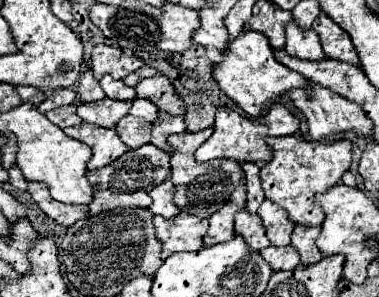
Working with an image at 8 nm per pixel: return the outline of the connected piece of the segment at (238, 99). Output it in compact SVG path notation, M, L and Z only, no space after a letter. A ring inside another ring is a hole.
M242 31L236 39L230 39L228 47L222 53L222 63L212 67L212 77L238 107L242 107L250 117L258 117L266 111L268 101L276 95L288 93L294 87L308 87L308 79L300 77L296 71L284 67L274 59L274 51L264 39L264 35L254 31Z

